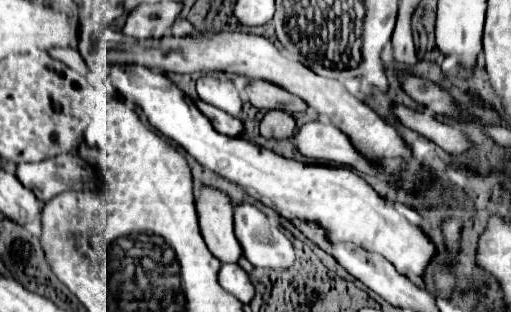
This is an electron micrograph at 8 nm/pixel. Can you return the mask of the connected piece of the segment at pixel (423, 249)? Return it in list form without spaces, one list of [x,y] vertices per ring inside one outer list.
[[[111,66],[111,84],[123,98],[143,108],[153,128],[183,146],[203,168],[217,172],[249,192],[257,192],[263,204],[275,208],[287,220],[317,222],[327,232],[331,244],[353,242],[367,252],[377,252],[407,278],[423,278],[431,258],[437,254],[435,244],[421,226],[403,218],[393,204],[387,204],[351,168],[303,164],[251,144],[245,138],[219,134],[207,116],[197,110],[193,100],[165,74],[155,74],[143,66]]]

